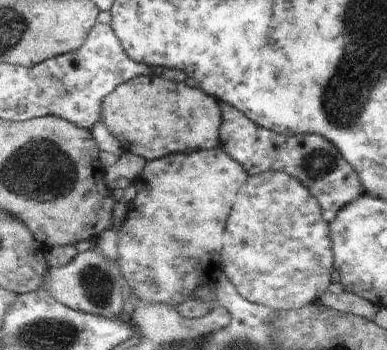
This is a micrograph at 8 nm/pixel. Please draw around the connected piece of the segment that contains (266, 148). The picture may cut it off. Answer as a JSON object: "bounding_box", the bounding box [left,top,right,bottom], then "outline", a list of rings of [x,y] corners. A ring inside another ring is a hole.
{"bounding_box":[219,102,365,223],"outline":[[[219,102],[222,123],[219,127],[221,148],[237,161],[248,175],[263,171],[281,171],[295,177],[315,197],[323,218],[330,223],[346,204],[365,193],[359,177],[351,165],[342,157],[323,135],[282,135],[251,122],[247,115],[234,106]]]}

